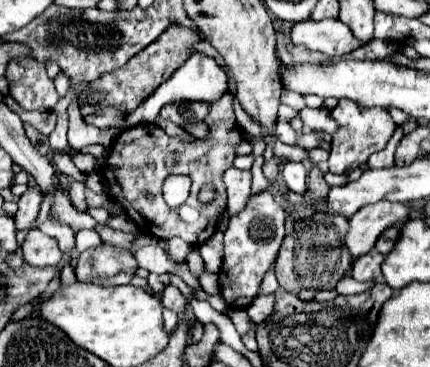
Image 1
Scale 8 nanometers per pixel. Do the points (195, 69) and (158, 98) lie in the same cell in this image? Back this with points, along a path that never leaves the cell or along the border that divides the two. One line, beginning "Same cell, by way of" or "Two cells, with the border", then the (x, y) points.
Same cell, by way of (176, 87)

